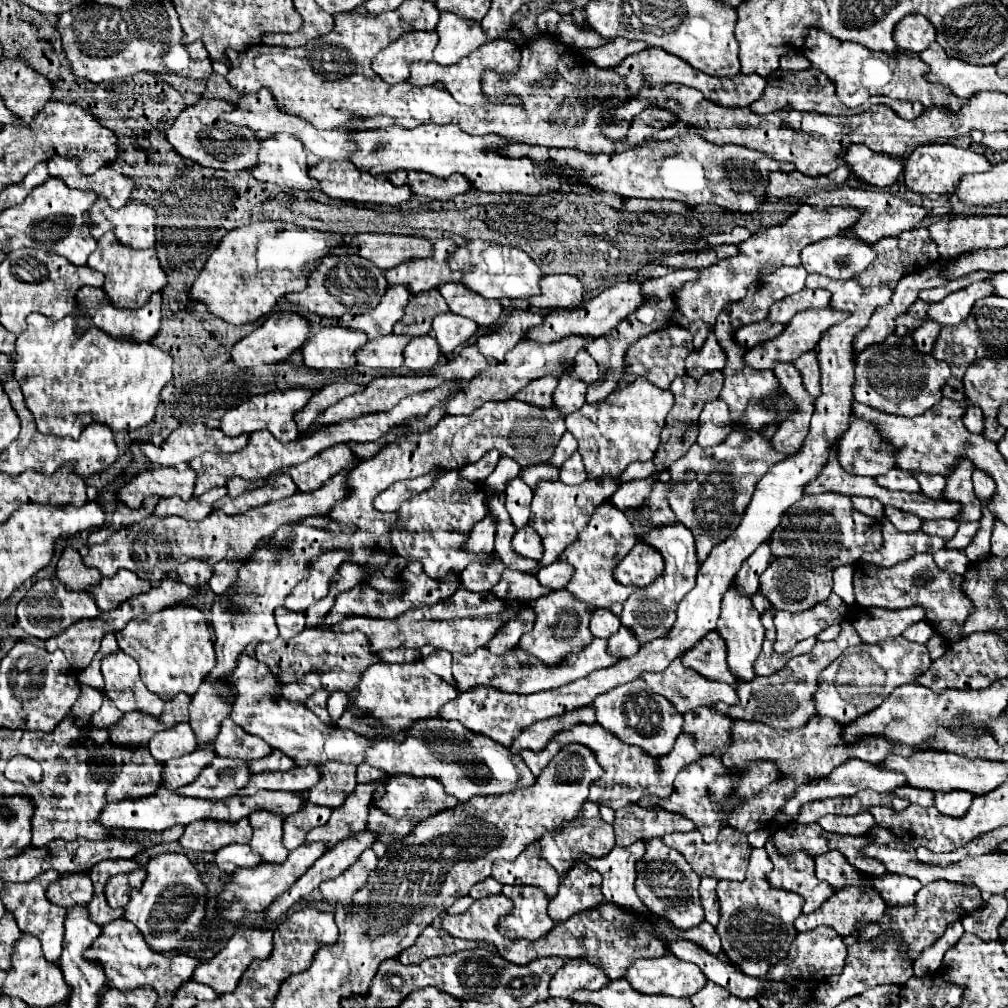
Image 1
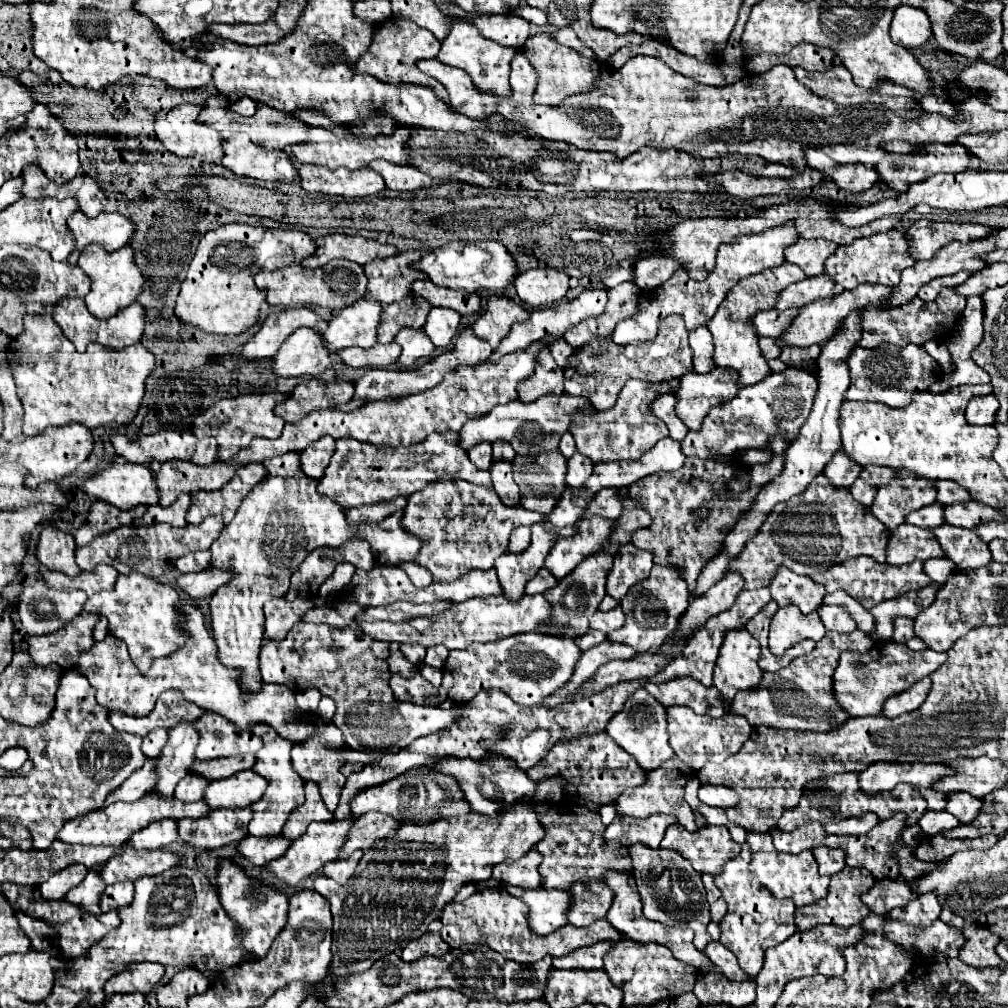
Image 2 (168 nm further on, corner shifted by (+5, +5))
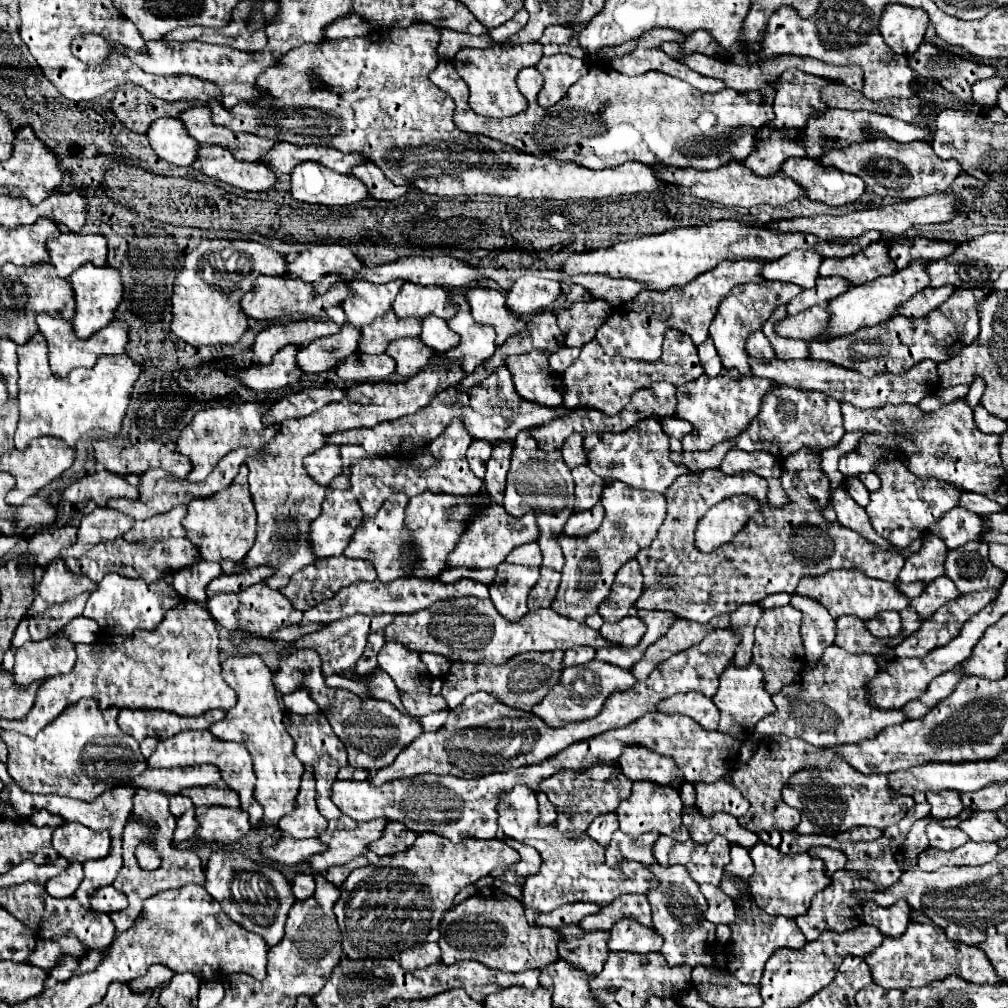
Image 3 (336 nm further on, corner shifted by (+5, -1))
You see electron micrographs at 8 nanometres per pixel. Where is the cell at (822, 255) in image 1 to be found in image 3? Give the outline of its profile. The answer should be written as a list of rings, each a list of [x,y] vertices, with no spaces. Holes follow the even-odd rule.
[[[794,250],[774,262],[768,262],[766,268],[762,268],[762,276],[766,280],[794,282],[802,288],[814,288],[822,260],[824,258],[814,250]]]

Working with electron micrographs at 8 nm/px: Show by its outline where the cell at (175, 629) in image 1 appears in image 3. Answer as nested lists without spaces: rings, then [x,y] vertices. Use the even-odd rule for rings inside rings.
[[[110,574],[104,576],[102,582],[98,584],[98,590],[90,594],[90,600],[86,602],[84,616],[92,618],[98,622],[102,632],[112,632],[114,636],[132,636],[134,630],[154,630],[160,622],[164,612],[170,606],[176,606],[182,598],[178,592],[172,588],[170,582],[160,580],[160,582],[144,582],[144,580],[132,580],[126,576]]]

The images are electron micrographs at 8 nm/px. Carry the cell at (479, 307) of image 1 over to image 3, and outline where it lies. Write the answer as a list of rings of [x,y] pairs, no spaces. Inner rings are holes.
[[[406,282],[396,296],[392,310],[402,318],[426,318],[434,314],[438,318],[450,320],[458,312],[458,306],[450,300],[448,290],[442,286],[420,286]]]

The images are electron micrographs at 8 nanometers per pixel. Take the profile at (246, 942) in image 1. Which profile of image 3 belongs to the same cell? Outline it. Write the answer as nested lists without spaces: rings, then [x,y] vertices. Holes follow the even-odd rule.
[[[214,852],[206,866],[204,888],[212,898],[220,900],[222,910],[242,928],[260,934],[268,946],[274,946],[284,936],[284,922],[288,910],[296,902],[290,882],[272,866],[258,864],[238,852]]]

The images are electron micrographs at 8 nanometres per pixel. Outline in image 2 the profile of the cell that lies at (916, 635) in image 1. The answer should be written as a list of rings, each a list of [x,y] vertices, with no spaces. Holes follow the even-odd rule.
[[[894,618],[894,634],[892,634],[892,640],[894,642],[908,642],[910,638],[914,638],[912,626],[914,626],[912,618]]]

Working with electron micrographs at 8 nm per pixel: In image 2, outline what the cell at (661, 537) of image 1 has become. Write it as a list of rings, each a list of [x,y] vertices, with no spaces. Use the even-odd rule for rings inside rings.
[[[656,564],[652,568],[650,578],[646,582],[638,582],[638,586],[632,586],[630,594],[626,594],[626,598],[622,598],[620,606],[626,614],[626,624],[620,630],[610,632],[608,640],[618,642],[618,644],[628,644],[638,654],[658,648],[676,630],[678,618],[686,612],[688,598],[690,596],[686,590],[686,582],[682,582],[678,572]]]

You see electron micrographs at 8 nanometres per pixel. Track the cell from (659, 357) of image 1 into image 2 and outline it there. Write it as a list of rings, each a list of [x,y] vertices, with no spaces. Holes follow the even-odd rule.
[[[668,316],[660,322],[660,332],[654,342],[644,342],[636,346],[616,346],[612,340],[607,338],[592,338],[586,346],[582,346],[578,352],[574,352],[566,366],[564,366],[564,392],[570,396],[586,396],[594,402],[596,410],[608,410],[616,404],[616,398],[624,384],[630,378],[642,380],[642,382],[662,382],[662,380],[676,380],[692,366],[692,348],[688,344],[688,330],[684,326],[682,316]]]

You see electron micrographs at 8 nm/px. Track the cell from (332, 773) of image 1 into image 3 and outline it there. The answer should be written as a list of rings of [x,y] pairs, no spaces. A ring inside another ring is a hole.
[[[322,712],[312,714],[312,716],[300,716],[300,714],[286,714],[284,716],[284,724],[288,728],[288,734],[294,738],[294,754],[298,756],[298,760],[306,766],[310,764],[314,768],[314,778],[316,778],[316,802],[318,802],[318,810],[326,820],[336,820],[338,816],[342,816],[342,812],[338,812],[338,806],[330,800],[330,788],[336,780],[336,774],[342,766],[348,764],[346,760],[346,746],[338,740],[338,736],[332,732],[326,716],[322,716]]]

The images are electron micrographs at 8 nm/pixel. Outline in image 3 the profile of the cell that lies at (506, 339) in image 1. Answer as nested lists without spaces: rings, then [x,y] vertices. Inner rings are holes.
[[[472,288],[468,290],[466,298],[470,302],[474,320],[482,326],[492,326],[498,332],[496,346],[504,344],[506,338],[522,332],[522,328],[526,326],[520,316],[514,316],[514,312],[506,308],[506,298],[498,290]]]

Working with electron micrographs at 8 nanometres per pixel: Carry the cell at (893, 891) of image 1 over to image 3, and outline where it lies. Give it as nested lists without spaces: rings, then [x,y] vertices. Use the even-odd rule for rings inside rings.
[[[904,900],[882,908],[878,904],[864,904],[864,922],[876,926],[884,936],[900,936],[910,922],[910,906]]]

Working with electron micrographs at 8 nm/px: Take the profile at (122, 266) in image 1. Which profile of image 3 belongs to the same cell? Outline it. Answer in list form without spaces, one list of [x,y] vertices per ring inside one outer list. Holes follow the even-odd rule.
[[[84,264],[74,272],[74,276],[68,278],[74,284],[74,296],[76,296],[76,316],[74,316],[74,330],[76,336],[88,338],[100,328],[108,326],[114,320],[116,308],[124,300],[124,286],[122,286],[122,276],[116,268],[112,266],[94,266],[94,264]]]

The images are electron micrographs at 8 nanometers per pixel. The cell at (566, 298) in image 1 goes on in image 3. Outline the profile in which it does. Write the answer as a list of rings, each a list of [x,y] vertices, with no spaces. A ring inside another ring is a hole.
[[[522,276],[510,286],[506,306],[514,314],[526,316],[546,310],[550,304],[554,304],[560,298],[560,294],[562,294],[562,286],[556,280]]]

